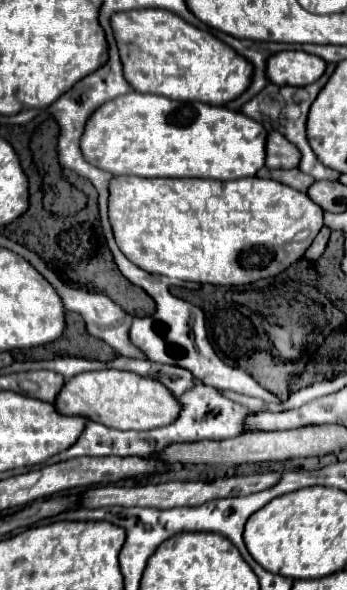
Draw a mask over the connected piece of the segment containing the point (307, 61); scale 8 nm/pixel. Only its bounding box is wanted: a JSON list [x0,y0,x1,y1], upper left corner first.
[267,50,325,86]

